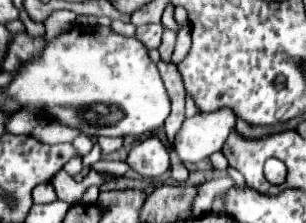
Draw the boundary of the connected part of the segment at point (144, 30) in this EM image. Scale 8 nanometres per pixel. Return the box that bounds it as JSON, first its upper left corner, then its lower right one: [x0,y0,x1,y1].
[136,24,162,48]

